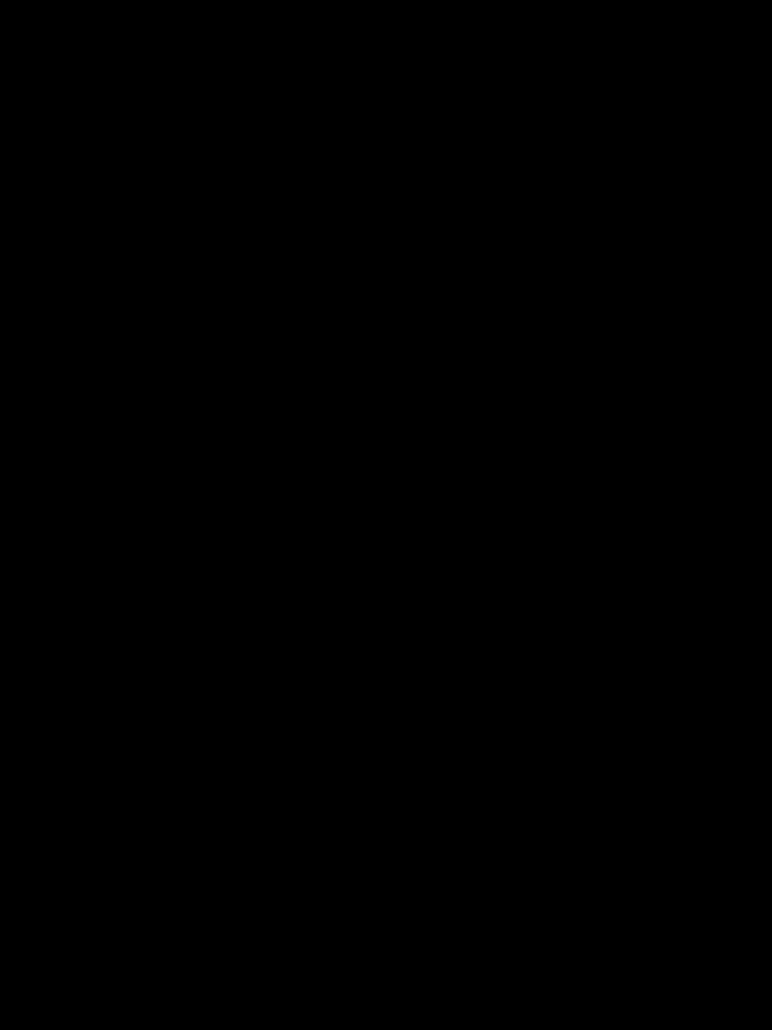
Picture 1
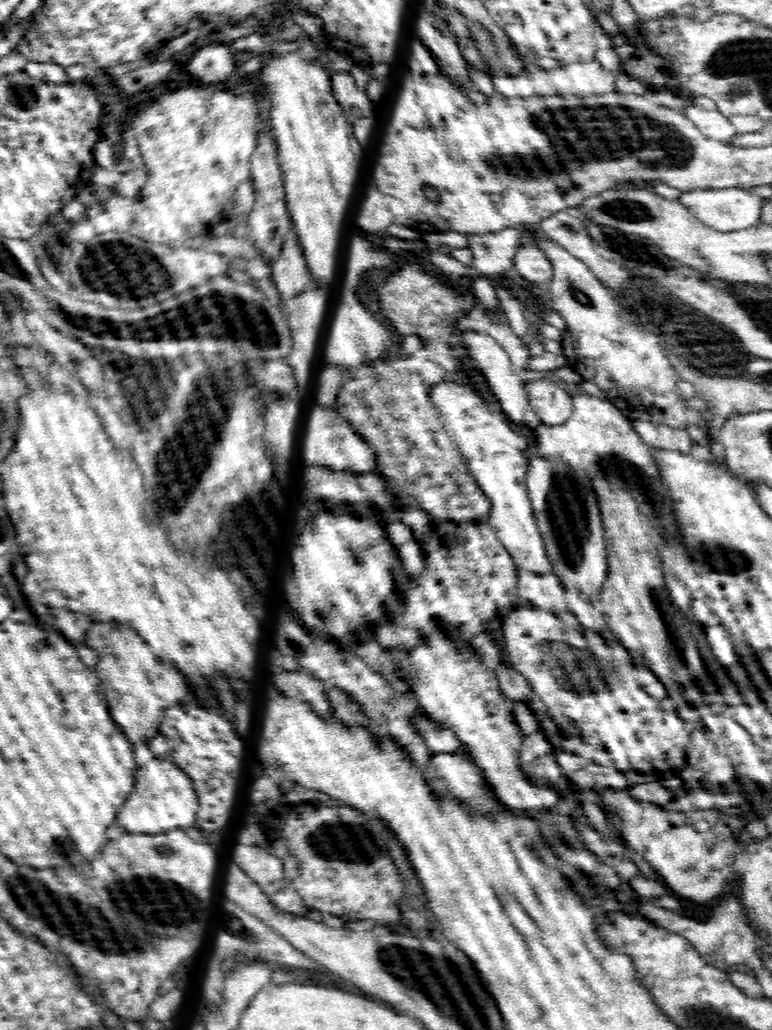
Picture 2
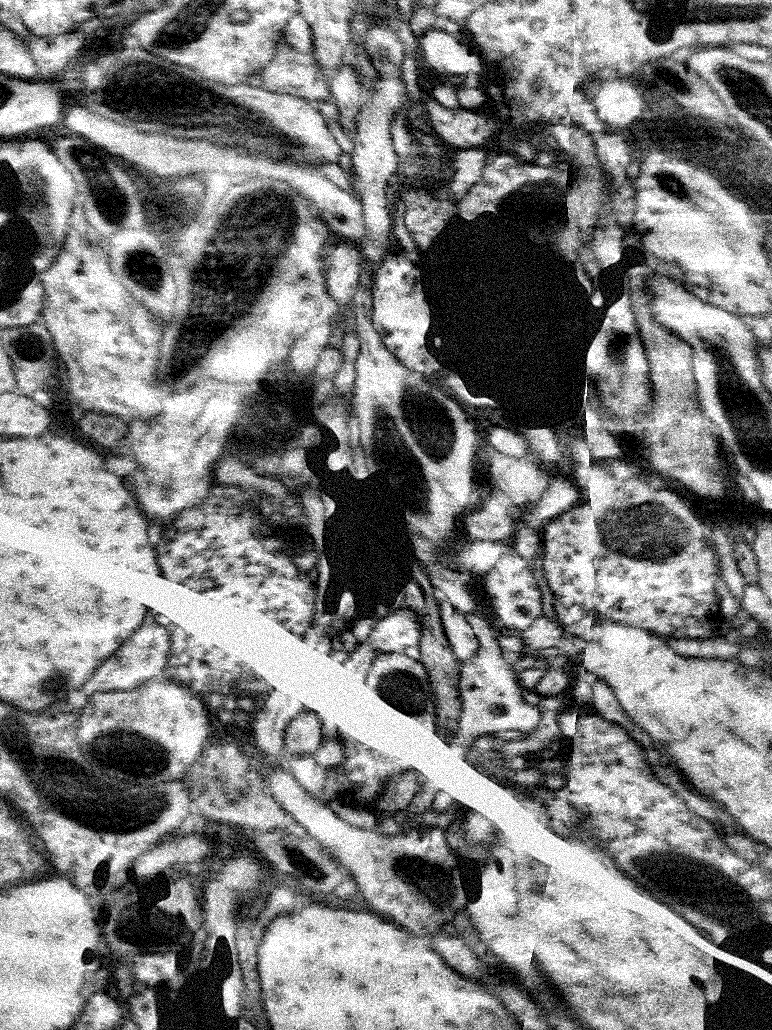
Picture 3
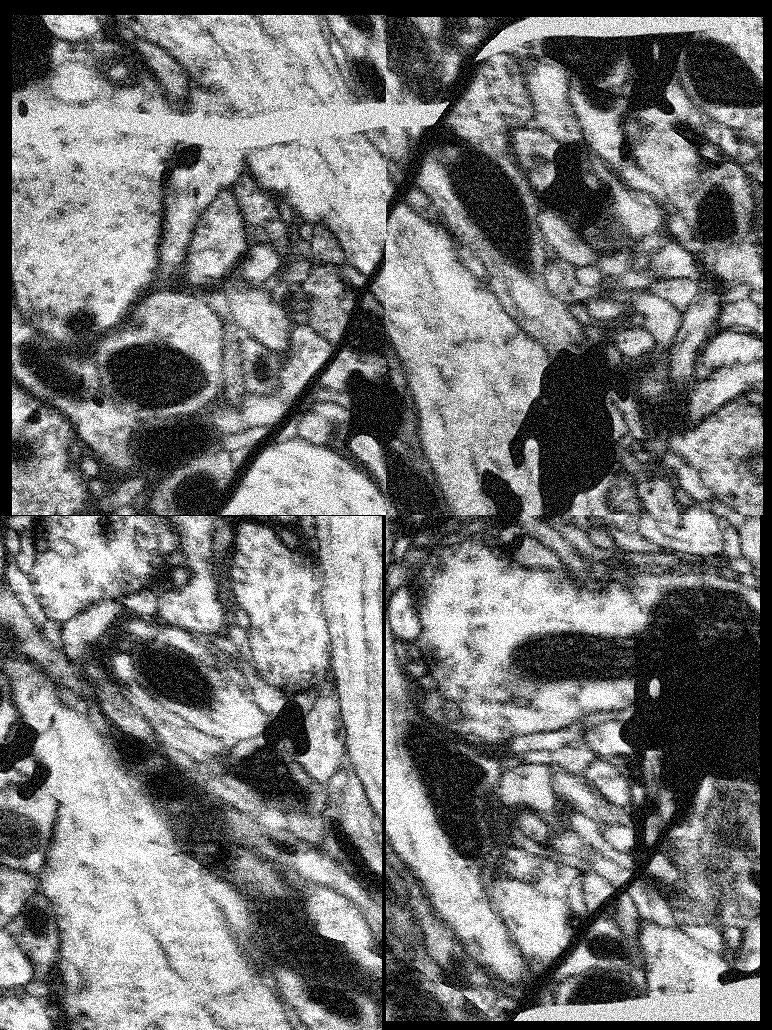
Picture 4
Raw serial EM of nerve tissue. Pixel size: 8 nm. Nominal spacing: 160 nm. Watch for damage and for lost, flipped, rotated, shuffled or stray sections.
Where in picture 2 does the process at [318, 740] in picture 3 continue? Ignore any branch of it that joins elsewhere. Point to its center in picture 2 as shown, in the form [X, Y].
[264, 869]

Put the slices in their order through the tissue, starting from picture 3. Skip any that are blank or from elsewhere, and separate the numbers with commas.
3, 2, 4

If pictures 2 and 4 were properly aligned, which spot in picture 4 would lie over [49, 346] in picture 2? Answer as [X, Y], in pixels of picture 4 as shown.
[96, 741]

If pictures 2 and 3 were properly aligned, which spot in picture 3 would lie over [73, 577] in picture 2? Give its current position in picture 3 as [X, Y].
[112, 394]

